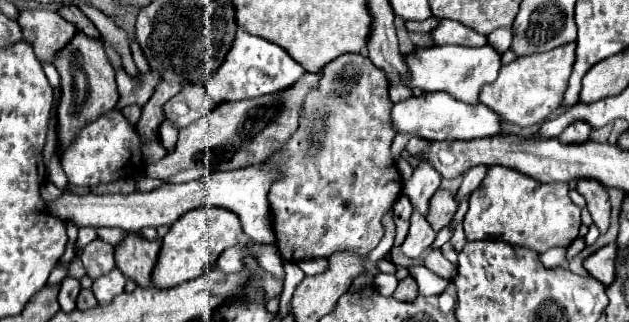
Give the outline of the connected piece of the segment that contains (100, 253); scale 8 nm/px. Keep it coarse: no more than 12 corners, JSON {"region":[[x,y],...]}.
{"region":[[101,239],[89,243],[81,261],[91,279],[115,267],[115,249]]}

